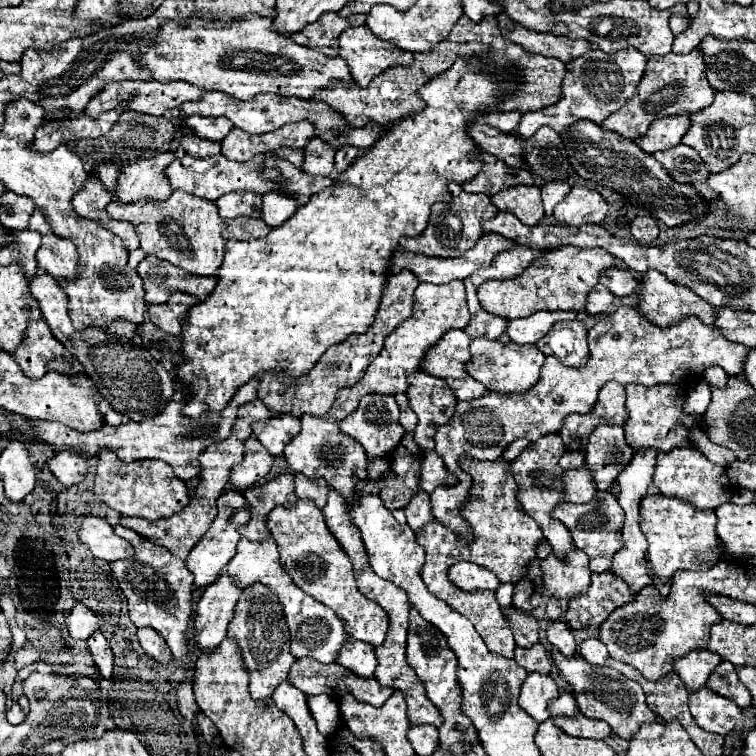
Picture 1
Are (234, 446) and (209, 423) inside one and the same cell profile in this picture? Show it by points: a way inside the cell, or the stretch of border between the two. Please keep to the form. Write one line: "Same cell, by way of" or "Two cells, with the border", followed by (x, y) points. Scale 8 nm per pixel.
Two cells, with the border (199, 479), (201, 472), (199, 457), (202, 455), (202, 452), (212, 444), (227, 440), (232, 435), (239, 407), (242, 404), (256, 400), (257, 397)

